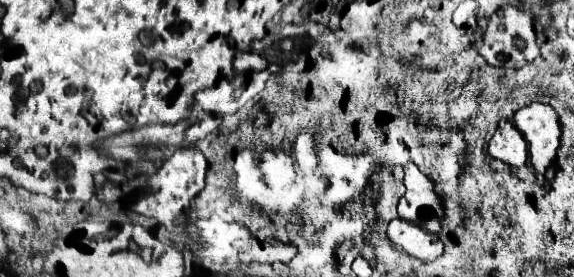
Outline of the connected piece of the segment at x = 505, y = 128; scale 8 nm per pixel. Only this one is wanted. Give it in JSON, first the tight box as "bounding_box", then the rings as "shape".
{"bounding_box":[490,121,528,167],"shape":[[[502,121],[494,137],[490,139],[490,157],[510,163],[514,167],[522,167],[526,163],[528,159],[526,141],[510,121]]]}

